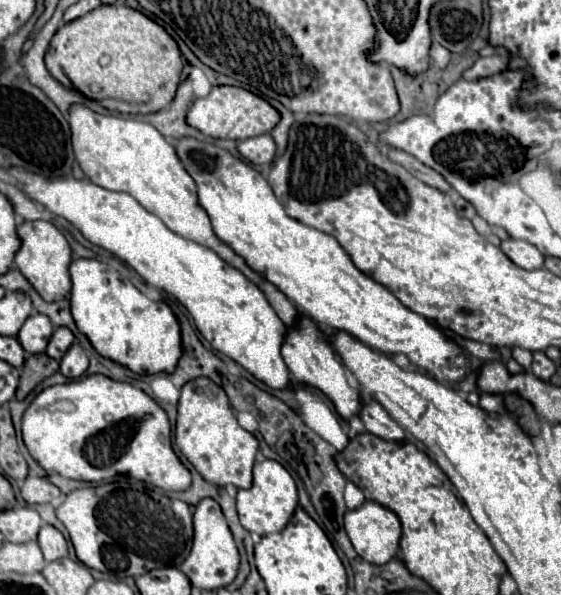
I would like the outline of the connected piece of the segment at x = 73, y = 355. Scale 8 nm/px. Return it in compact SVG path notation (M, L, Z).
M72 344L68 354L64 354L60 362L60 372L66 378L80 378L86 372L86 368L88 368L88 356L78 344Z

